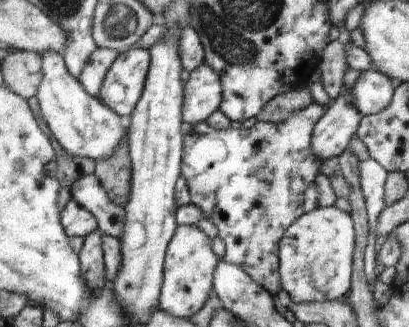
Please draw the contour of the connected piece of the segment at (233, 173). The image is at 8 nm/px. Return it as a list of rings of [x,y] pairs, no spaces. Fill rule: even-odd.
[[[311,102],[309,106],[303,108],[303,110],[297,110],[295,114],[291,114],[285,122],[269,122],[258,120],[251,128],[227,128],[227,130],[218,131],[216,128],[209,126],[208,122],[199,123],[197,126],[193,126],[194,131],[192,133],[185,133],[184,143],[184,166],[181,168],[181,176],[185,176],[187,181],[187,188],[189,188],[189,196],[191,203],[197,208],[201,209],[203,216],[209,219],[215,228],[219,230],[218,237],[223,241],[225,245],[225,256],[223,259],[227,264],[233,263],[235,266],[240,266],[241,270],[244,270],[257,282],[268,290],[271,295],[277,294],[282,290],[280,281],[280,240],[281,236],[285,234],[285,230],[297,220],[304,212],[301,210],[301,206],[304,204],[305,188],[319,176],[325,176],[325,166],[329,166],[329,162],[321,160],[319,156],[313,156],[312,151],[312,136],[315,132],[316,122],[327,113],[327,105],[321,105],[317,102]]]

